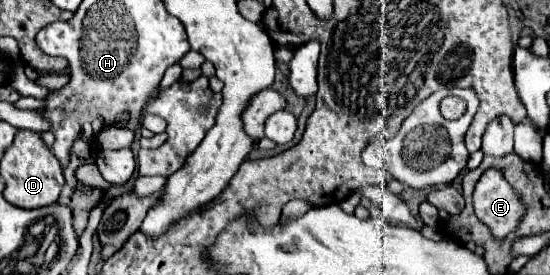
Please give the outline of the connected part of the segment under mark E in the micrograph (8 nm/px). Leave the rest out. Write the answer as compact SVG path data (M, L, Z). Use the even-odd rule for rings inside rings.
M489 168L479 178L473 192L473 208L477 218L489 226L495 240L503 240L517 230L525 212L519 192L511 188L499 168Z

